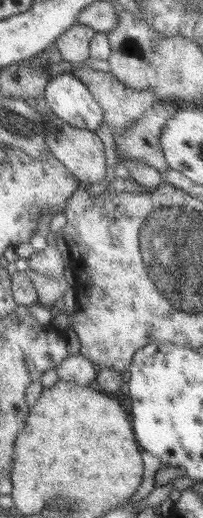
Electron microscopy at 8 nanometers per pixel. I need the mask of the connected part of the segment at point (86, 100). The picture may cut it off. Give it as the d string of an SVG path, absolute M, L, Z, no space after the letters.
M69 72L50 78L43 97L48 109L72 127L95 132L104 123L100 103L90 89Z

